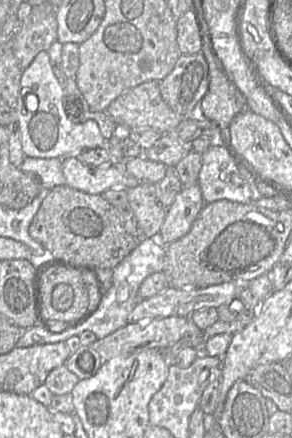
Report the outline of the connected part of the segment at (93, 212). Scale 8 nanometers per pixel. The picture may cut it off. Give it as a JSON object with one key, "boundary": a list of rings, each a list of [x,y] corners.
{"boundary":[[[66,185],[46,193],[29,226],[29,235],[40,243],[51,259],[114,269],[143,240],[134,214],[119,209],[102,195],[92,195]]]}

